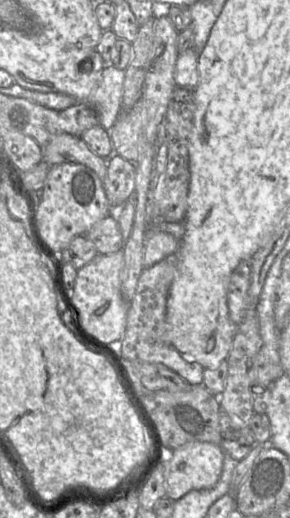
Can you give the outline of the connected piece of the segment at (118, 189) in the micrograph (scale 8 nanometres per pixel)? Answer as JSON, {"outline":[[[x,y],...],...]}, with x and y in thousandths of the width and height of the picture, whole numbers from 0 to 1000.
{"outline":[[[390,295],[369,309],[369,336],[352,347],[379,400],[417,398],[466,365],[469,322],[459,313]]]}

